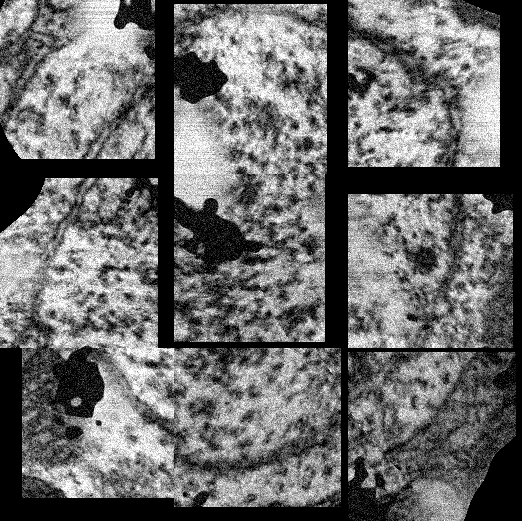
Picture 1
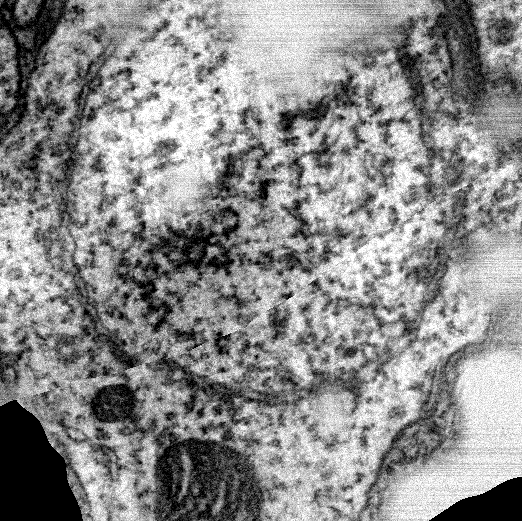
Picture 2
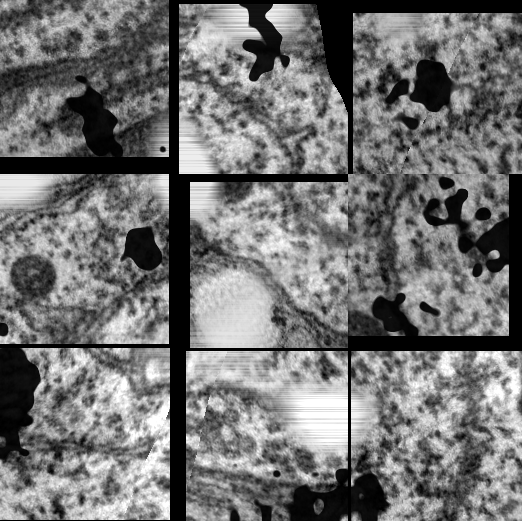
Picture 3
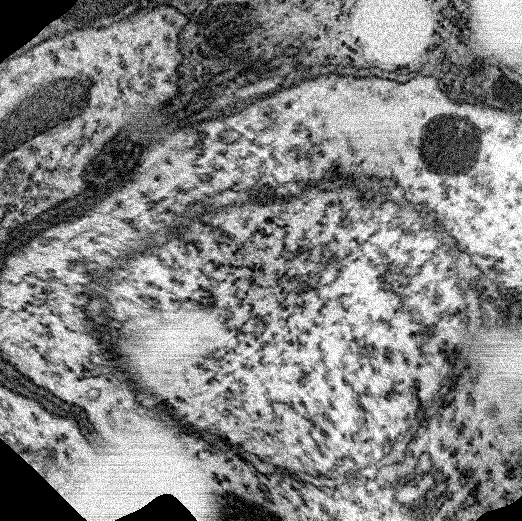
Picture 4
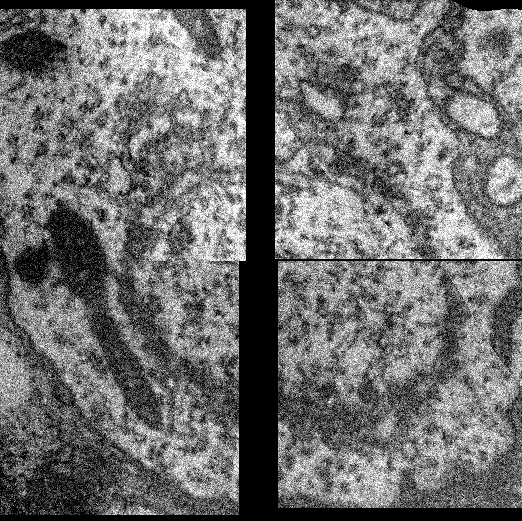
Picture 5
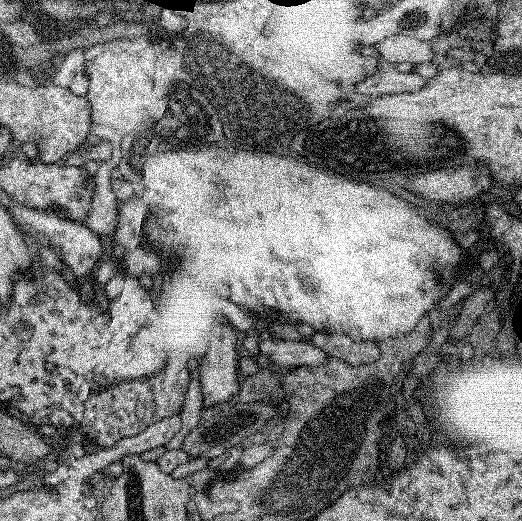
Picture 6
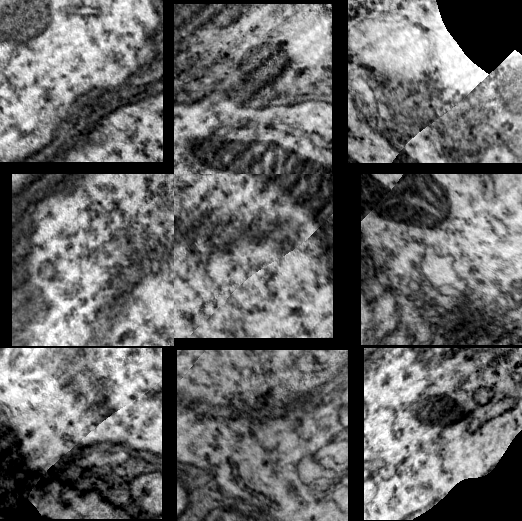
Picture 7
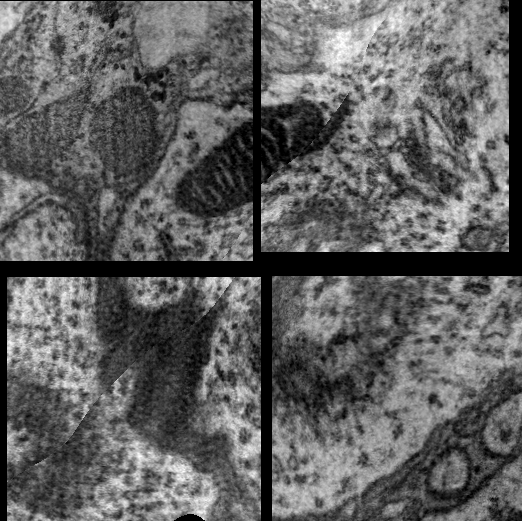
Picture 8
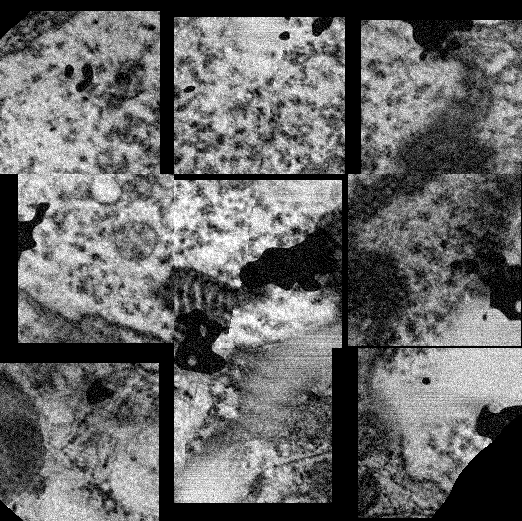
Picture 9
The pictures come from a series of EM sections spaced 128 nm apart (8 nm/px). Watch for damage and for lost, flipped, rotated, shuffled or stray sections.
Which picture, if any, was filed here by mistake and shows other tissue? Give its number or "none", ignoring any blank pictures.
6

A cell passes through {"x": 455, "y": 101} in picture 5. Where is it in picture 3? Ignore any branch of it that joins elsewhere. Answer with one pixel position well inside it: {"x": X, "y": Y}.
{"x": 158, "y": 371}

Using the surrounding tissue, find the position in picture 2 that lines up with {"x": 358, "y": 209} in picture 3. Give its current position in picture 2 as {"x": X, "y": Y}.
{"x": 228, "y": 410}

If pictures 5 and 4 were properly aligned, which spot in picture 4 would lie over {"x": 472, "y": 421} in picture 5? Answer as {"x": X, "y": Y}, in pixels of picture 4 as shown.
{"x": 92, "y": 362}

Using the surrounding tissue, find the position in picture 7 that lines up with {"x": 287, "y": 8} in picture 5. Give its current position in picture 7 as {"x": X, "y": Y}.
{"x": 429, "y": 471}

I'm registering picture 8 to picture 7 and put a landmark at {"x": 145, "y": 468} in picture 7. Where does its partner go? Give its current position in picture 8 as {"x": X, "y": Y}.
{"x": 421, "y": 486}

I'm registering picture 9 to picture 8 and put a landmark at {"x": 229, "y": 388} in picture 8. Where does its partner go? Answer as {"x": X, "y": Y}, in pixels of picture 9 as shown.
{"x": 427, "y": 161}

